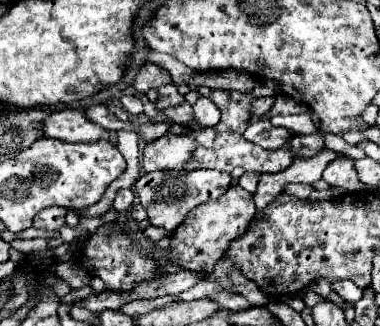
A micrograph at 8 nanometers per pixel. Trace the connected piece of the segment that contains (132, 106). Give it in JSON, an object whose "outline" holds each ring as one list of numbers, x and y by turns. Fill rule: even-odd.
{"outline":[[123,95,119,101,121,101,121,105,123,105,123,109,125,109,127,113,131,113,131,115,139,115,139,113,143,113,143,103,141,103,139,97]]}

